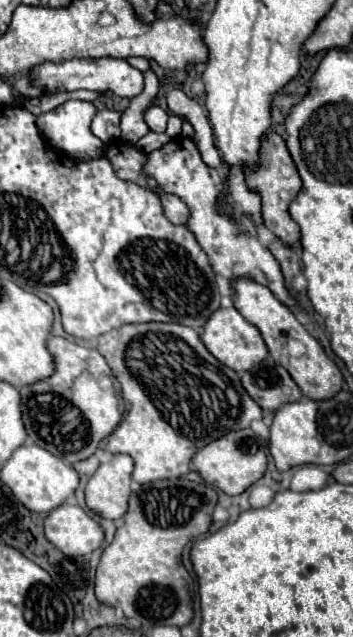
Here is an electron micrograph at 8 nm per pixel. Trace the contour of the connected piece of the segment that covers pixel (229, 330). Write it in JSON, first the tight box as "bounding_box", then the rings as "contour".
{"bounding_box":[200,307,268,371],"contour":[[[220,307],[216,309],[208,321],[204,323],[202,327],[202,333],[200,333],[200,339],[202,343],[208,347],[208,351],[220,359],[220,363],[224,363],[226,367],[232,367],[234,371],[248,371],[250,367],[254,367],[256,363],[260,363],[266,355],[268,355],[268,349],[264,345],[264,339],[260,335],[260,331],[250,325],[238,311],[236,307]]]}

